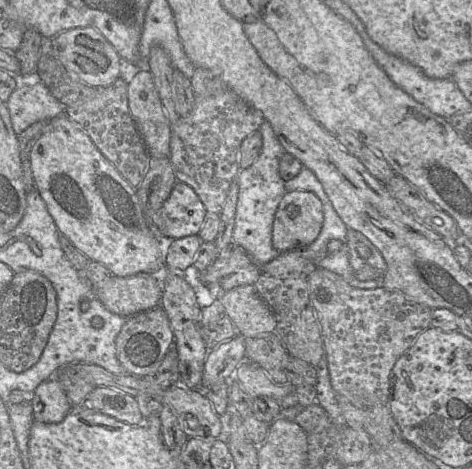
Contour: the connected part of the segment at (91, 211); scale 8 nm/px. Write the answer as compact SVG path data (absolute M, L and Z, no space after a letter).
M65 113L48 121L45 131L32 147L30 161L35 188L38 190L42 200L44 201L47 211L53 218L59 233L67 237L72 244L91 261L96 261L103 264L107 269L110 270L113 276L118 277L127 277L139 273L153 274L162 266L164 266L162 254L159 249L158 239L152 233L145 221L140 200L136 194L136 189L130 186L130 184L121 176L111 162L104 157L84 129L76 122L69 119Z

